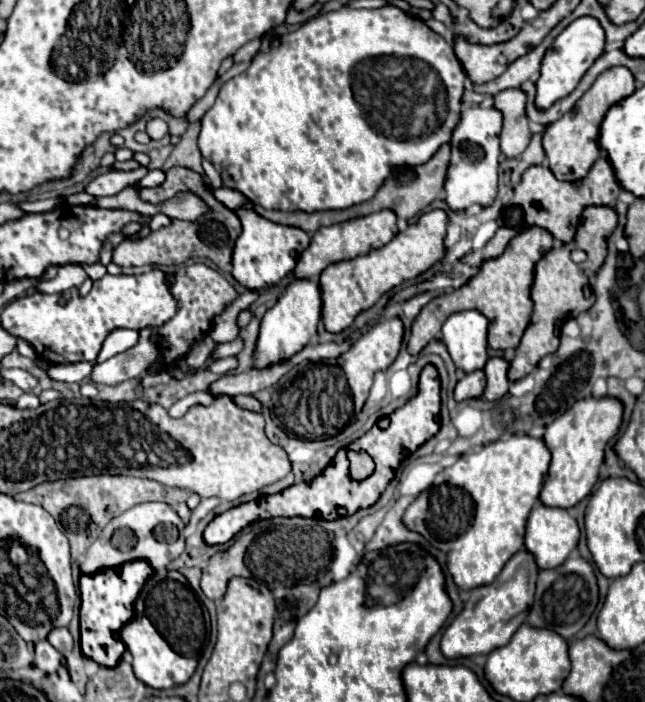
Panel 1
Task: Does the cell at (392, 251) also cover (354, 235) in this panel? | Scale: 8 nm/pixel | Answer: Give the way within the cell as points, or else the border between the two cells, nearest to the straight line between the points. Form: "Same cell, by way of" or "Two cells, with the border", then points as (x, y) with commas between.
Two cells, with the border (343, 261), (352, 260), (357, 258), (357, 256), (368, 254), (371, 250), (375, 250), (375, 248), (385, 246), (387, 242), (393, 240), (398, 232)

